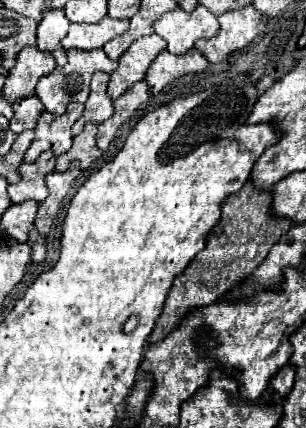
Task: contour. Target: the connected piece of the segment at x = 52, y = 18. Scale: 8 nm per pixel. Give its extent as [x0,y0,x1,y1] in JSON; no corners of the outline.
[36,10,70,66]

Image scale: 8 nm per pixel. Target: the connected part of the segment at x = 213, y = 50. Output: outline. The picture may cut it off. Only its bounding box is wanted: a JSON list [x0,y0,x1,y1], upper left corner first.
[194,4,266,62]

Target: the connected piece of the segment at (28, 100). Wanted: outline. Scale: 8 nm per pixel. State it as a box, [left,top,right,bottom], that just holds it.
[10,94,42,132]

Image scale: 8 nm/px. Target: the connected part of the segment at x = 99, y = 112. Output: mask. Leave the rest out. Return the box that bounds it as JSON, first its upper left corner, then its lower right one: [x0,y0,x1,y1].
[72,72,114,134]

